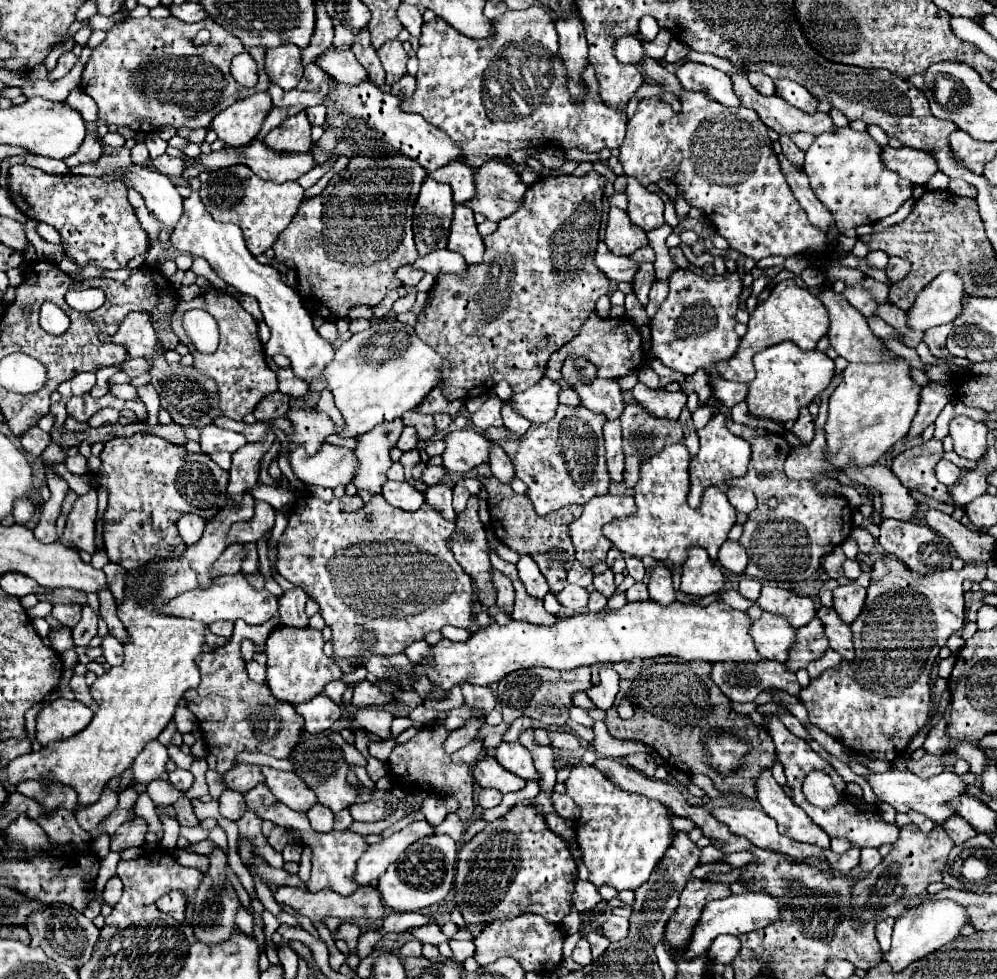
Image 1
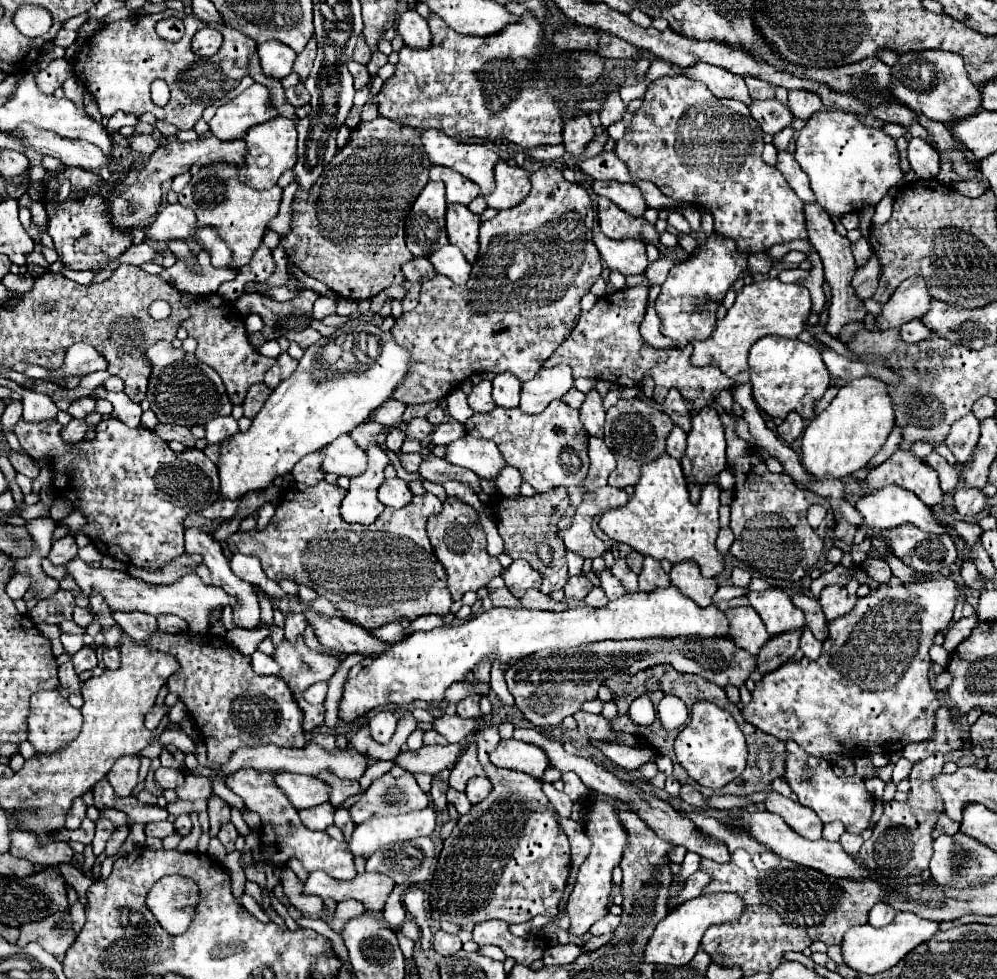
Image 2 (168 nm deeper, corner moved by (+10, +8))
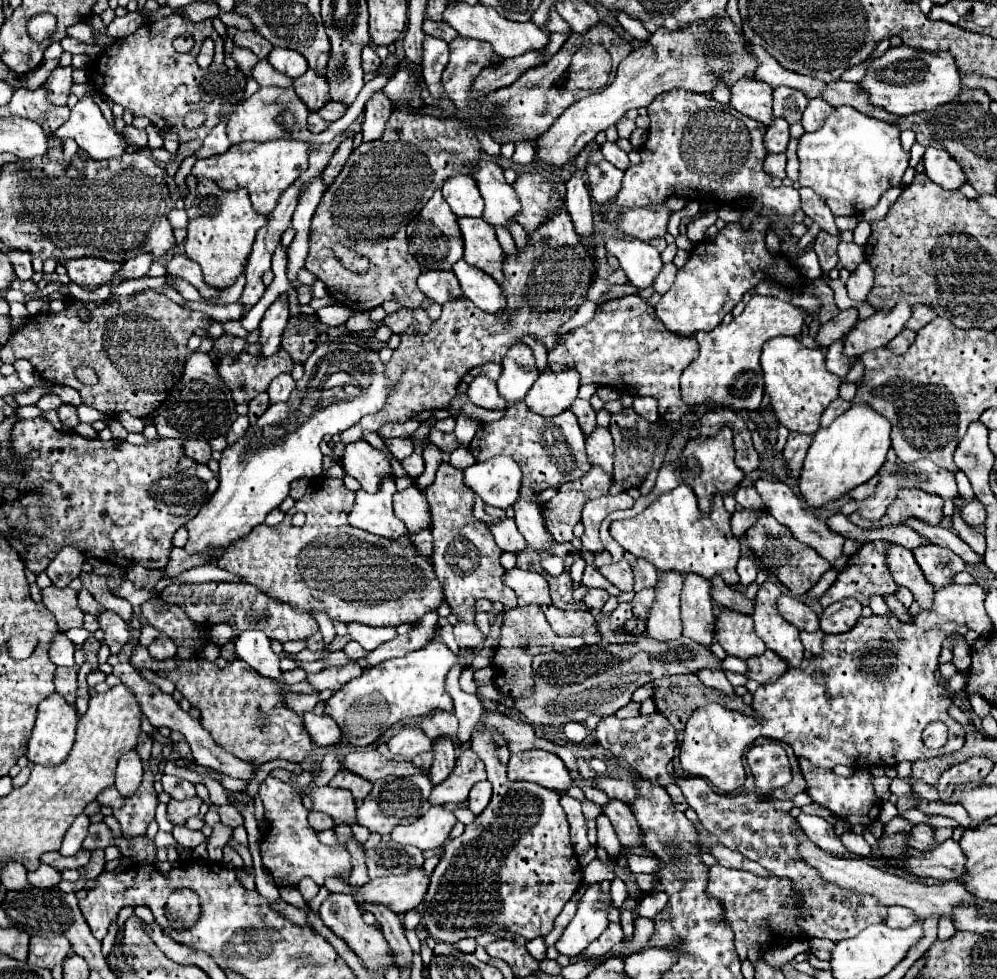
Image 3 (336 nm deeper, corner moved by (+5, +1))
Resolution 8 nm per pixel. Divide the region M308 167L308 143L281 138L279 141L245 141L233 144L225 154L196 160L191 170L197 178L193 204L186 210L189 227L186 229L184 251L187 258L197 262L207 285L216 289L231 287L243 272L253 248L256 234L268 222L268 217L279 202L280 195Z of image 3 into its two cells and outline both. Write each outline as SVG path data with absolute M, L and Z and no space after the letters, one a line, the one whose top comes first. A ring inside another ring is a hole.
M281 138L279 141L245 141L233 144L225 154L196 160L191 170L197 181L205 178L215 181L223 190L246 189L255 211L271 215L280 195L308 167L308 143Z
M197 181L193 204L186 210L189 227L186 229L184 251L187 258L197 262L207 285L216 289L231 287L243 272L253 248L256 234L268 222L268 215L255 211L246 189L223 190L215 181Z

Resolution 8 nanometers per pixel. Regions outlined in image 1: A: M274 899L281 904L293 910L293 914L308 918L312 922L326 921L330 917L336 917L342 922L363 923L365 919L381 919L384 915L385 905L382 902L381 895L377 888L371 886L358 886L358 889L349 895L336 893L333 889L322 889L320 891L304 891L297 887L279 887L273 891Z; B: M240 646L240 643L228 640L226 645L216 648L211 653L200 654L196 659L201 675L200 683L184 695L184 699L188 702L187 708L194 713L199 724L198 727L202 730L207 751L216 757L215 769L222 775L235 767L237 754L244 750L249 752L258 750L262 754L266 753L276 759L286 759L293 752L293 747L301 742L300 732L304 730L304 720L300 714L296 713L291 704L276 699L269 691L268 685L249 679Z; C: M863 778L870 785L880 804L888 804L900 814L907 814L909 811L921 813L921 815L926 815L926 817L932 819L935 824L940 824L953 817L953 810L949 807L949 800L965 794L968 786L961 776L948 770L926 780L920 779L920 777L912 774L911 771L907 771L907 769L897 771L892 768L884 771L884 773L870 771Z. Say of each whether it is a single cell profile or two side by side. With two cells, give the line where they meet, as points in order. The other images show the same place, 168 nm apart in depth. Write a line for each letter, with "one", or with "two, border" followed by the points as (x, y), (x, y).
A: one
B: one
C: one

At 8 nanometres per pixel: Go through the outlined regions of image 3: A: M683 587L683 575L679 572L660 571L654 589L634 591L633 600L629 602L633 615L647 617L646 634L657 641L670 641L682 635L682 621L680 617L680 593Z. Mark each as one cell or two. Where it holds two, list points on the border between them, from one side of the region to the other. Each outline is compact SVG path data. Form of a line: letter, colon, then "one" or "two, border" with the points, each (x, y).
A: two, border (654, 589), (654, 599), (648, 609), (647, 617)

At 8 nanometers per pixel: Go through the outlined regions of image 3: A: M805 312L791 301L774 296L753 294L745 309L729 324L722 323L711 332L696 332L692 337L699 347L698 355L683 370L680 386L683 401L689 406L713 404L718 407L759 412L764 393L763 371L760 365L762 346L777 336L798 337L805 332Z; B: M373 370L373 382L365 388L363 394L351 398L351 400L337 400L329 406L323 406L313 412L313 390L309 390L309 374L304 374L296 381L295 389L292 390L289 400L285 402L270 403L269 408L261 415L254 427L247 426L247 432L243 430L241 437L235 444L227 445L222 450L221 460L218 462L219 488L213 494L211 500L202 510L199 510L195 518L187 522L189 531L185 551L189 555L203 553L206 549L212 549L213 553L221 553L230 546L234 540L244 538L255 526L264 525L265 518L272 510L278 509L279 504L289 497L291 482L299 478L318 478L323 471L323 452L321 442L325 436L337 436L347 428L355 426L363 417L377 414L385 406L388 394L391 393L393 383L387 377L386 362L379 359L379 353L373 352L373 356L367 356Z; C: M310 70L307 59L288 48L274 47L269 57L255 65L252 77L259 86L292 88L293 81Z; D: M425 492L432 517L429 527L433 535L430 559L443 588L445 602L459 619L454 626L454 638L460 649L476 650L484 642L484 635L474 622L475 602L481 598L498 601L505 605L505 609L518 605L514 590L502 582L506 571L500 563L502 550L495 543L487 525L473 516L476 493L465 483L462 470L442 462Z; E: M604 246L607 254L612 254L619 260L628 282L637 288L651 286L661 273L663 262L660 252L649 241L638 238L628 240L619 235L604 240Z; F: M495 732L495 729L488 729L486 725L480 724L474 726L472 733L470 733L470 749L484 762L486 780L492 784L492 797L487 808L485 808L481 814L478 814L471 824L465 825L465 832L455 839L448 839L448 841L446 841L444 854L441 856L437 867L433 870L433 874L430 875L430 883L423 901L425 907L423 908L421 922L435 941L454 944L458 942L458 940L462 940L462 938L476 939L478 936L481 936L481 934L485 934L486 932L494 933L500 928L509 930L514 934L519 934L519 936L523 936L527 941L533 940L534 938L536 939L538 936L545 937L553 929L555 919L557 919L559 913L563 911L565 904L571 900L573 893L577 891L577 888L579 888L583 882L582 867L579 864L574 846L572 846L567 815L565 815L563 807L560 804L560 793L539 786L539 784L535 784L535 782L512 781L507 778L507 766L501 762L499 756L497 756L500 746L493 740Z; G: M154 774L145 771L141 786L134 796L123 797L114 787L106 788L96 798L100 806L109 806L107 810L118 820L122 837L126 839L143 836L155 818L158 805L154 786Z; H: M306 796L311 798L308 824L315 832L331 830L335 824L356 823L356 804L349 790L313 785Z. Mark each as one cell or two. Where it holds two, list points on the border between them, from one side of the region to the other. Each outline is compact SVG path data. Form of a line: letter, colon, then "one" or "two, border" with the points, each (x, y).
A: one
B: one
C: two, border (265, 59), (277, 72), (284, 73), (293, 80)
D: one
E: one
F: one
G: one
H: two, border (310, 813), (312, 811), (323, 811), (335, 823)

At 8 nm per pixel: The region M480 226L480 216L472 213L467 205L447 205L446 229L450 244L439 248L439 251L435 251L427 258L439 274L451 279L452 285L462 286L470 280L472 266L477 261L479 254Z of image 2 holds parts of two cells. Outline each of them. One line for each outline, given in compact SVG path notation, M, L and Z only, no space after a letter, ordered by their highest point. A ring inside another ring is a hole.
M452 204L447 205L446 211L446 229L450 244L456 245L468 263L474 264L479 254L479 230L481 222L480 216L475 215L468 209L467 205Z
M445 245L427 258L439 274L451 279L452 285L462 286L470 280L473 264L466 261L456 245Z

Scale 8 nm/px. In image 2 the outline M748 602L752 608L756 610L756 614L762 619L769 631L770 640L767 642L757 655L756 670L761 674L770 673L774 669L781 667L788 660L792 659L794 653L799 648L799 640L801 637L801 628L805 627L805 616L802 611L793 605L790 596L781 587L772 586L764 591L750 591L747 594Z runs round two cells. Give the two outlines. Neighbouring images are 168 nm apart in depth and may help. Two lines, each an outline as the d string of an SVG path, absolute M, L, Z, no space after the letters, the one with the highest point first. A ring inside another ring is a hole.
M781 587L764 591L750 591L748 602L762 619L770 636L781 635L805 627L805 616L793 605L790 596Z
M801 629L770 636L769 642L760 648L758 654L755 655L755 671L766 674L787 663L799 648L800 637Z

